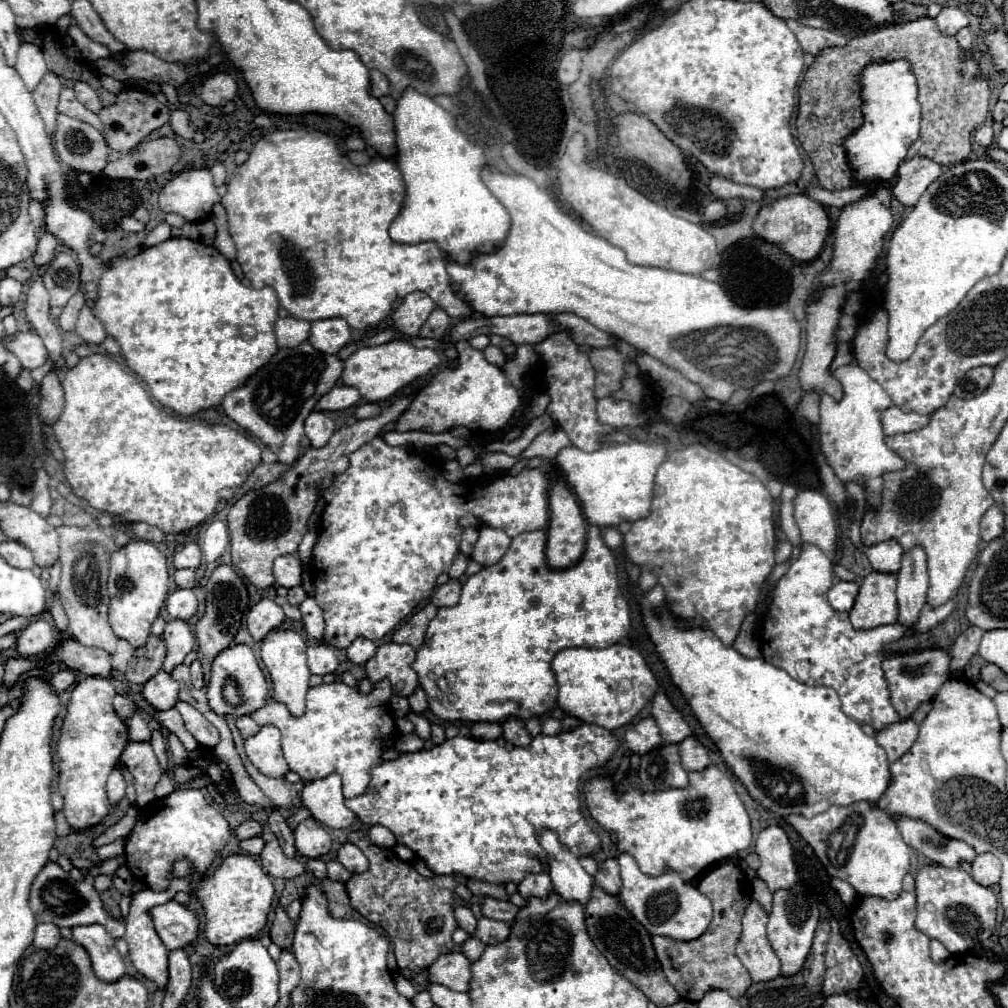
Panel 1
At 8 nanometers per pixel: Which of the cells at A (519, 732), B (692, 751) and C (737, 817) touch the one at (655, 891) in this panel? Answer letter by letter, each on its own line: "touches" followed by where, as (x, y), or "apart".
A: apart
B: apart
C: touches (660, 872)

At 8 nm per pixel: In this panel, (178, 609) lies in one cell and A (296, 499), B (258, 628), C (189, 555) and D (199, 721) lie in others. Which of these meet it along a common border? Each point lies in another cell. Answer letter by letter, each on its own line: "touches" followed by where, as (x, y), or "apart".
A: apart
B: apart
C: apart
D: apart

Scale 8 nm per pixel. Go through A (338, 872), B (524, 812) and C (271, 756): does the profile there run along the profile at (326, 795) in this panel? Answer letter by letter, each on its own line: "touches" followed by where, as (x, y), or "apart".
A: apart
B: touches (350, 809)
C: apart

